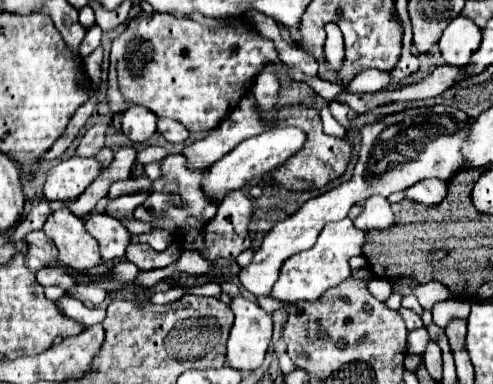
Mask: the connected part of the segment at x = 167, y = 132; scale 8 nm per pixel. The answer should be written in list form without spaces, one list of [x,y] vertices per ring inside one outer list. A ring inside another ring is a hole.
[[[158,119],[158,131],[170,143],[184,143],[188,139],[186,127],[182,127],[182,123],[172,121],[172,119]]]

